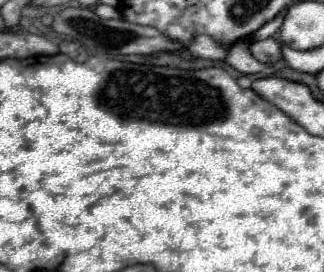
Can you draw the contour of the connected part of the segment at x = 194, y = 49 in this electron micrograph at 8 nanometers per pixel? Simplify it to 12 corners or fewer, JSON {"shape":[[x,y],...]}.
{"shape":[[206,35],[186,47],[198,59],[224,61],[226,49]]}

